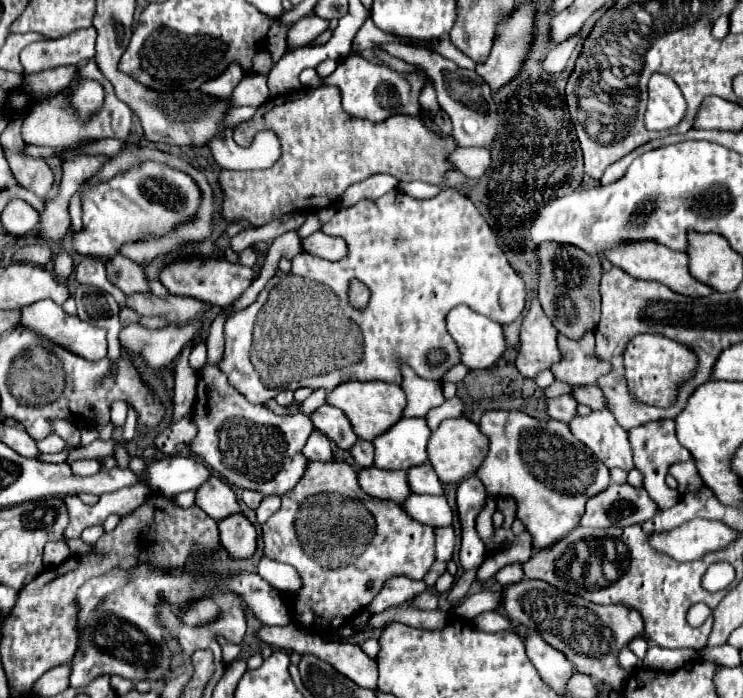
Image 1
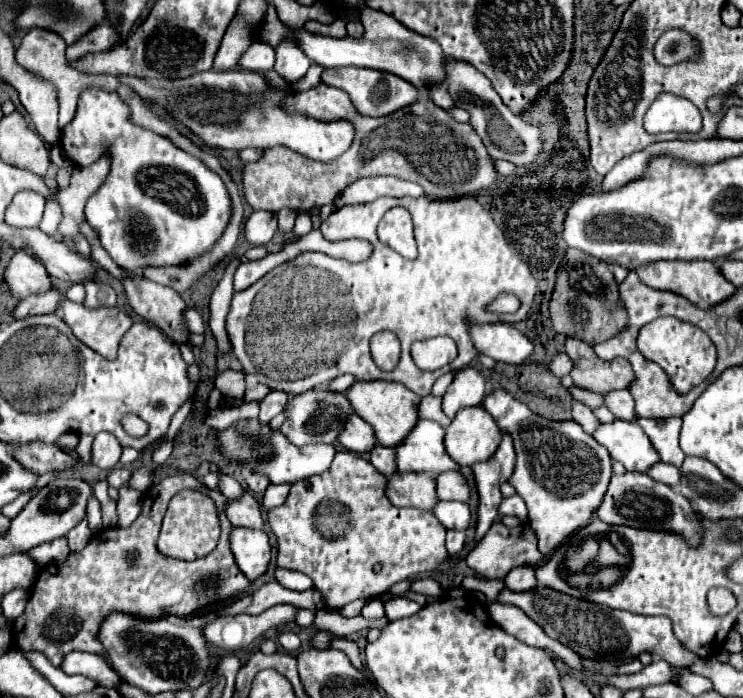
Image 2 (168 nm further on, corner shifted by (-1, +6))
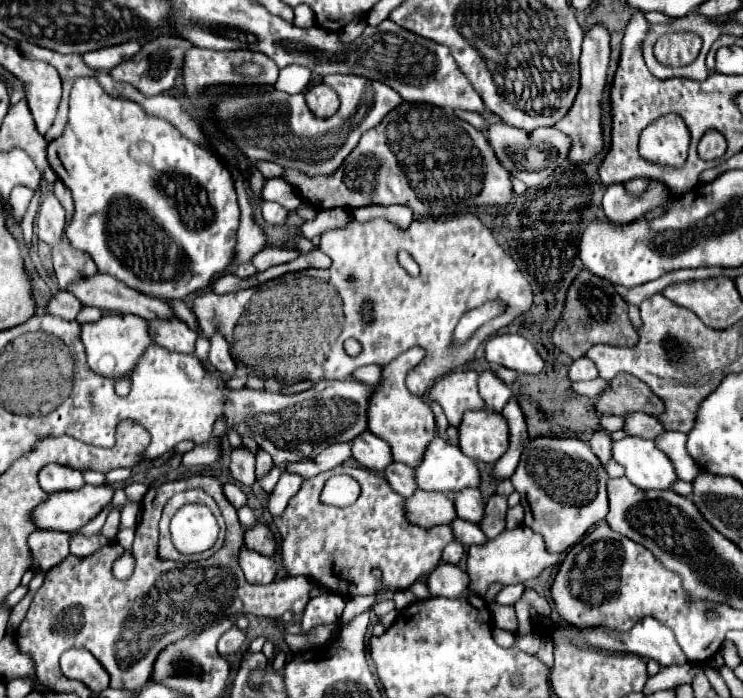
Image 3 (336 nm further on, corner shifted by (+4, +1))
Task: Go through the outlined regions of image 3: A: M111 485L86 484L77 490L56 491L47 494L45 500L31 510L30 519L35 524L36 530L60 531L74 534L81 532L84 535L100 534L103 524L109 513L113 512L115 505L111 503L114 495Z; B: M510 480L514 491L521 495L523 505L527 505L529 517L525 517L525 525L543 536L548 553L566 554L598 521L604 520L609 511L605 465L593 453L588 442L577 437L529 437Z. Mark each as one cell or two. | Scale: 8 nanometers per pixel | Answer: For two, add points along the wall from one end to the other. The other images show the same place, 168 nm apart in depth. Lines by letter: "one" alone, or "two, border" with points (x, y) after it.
A: two, border (110, 503), (93, 518), (78, 531)
B: one

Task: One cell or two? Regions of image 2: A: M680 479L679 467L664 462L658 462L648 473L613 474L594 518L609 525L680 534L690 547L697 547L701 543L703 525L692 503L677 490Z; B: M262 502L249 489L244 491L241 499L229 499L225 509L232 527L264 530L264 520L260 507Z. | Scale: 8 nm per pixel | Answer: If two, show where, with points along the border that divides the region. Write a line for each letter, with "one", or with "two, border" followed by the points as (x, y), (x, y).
A: two, border (646, 473), (654, 479), (676, 488)
B: one

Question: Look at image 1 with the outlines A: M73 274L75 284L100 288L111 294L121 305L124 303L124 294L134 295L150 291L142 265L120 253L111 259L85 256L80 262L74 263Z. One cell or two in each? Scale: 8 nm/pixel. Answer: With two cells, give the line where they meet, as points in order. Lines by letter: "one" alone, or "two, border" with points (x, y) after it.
A: two, border (104, 259), (103, 265), (106, 277), (124, 293)

